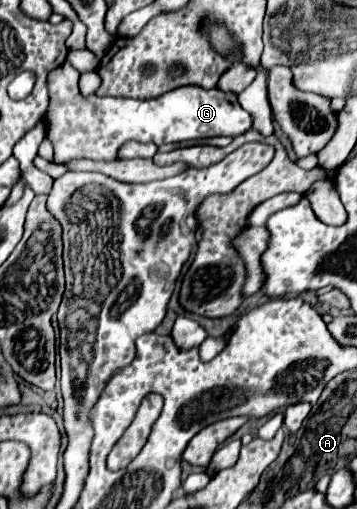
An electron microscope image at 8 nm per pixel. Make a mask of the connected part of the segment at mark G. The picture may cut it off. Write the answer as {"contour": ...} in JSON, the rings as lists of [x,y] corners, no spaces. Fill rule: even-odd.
{"contour":[[[64,63],[48,75],[50,105],[48,105],[48,139],[54,145],[56,165],[70,159],[116,159],[118,149],[126,141],[140,143],[178,143],[206,137],[238,137],[252,129],[252,115],[246,113],[240,103],[232,103],[226,93],[218,89],[178,87],[156,99],[100,99],[90,95],[84,99],[78,89],[78,71]]]}

